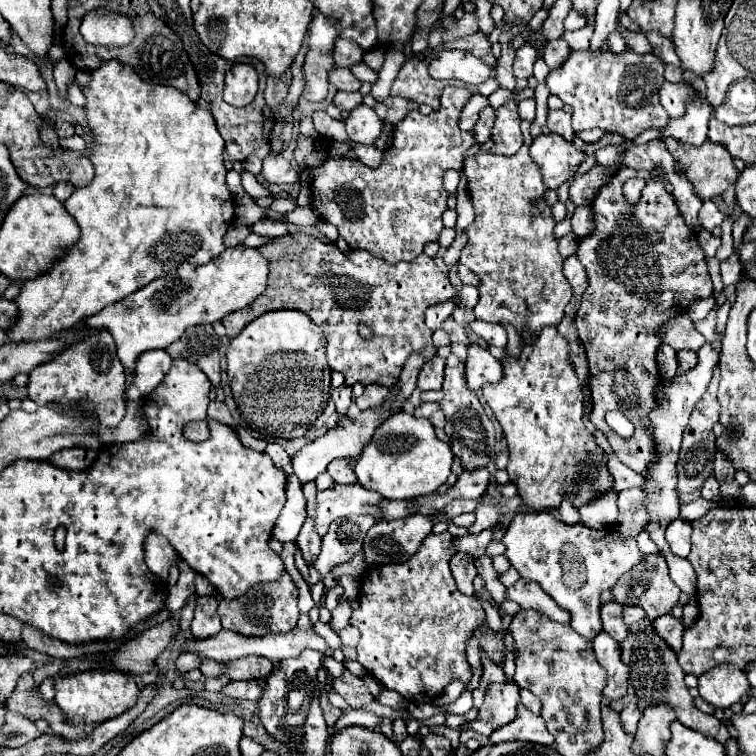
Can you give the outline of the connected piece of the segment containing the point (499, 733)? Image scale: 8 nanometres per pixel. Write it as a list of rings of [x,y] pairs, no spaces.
[[[518,705],[516,717],[508,725],[494,729],[494,733],[490,735],[490,743],[502,743],[502,741],[530,741],[530,743],[552,745],[554,737],[546,729],[544,719],[540,715],[534,715],[522,705]]]

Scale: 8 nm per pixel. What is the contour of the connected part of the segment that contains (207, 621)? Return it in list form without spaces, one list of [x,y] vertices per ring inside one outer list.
[[[198,597],[196,599],[196,609],[194,609],[194,619],[192,619],[192,635],[202,641],[218,633],[220,627],[220,617],[216,613],[218,599],[216,597]]]

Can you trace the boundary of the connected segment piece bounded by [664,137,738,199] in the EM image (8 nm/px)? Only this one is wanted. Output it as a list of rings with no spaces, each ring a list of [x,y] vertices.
[[[666,137],[664,143],[666,143],[668,151],[674,155],[676,163],[684,167],[684,173],[682,173],[682,175],[686,175],[686,177],[692,181],[696,193],[698,193],[702,199],[712,199],[712,197],[716,197],[716,195],[722,195],[730,185],[736,183],[736,179],[738,179],[738,169],[734,167],[734,159],[732,159],[732,155],[728,153],[726,145],[714,143],[714,141],[706,139],[700,147],[694,147],[694,145],[688,145],[688,143],[680,143],[680,141],[676,141],[674,137]]]

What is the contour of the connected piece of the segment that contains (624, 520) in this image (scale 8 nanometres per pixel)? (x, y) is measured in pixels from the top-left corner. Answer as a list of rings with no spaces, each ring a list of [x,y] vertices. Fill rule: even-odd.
[[[640,487],[624,489],[618,493],[618,519],[614,529],[618,533],[634,533],[636,537],[648,525],[648,511],[646,511],[646,491]]]

